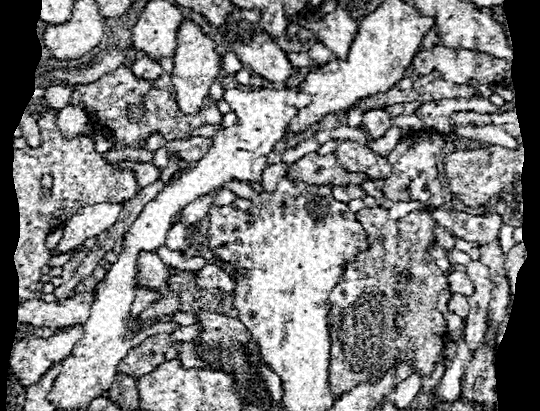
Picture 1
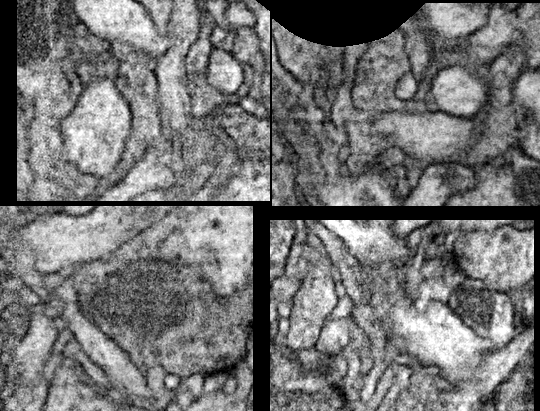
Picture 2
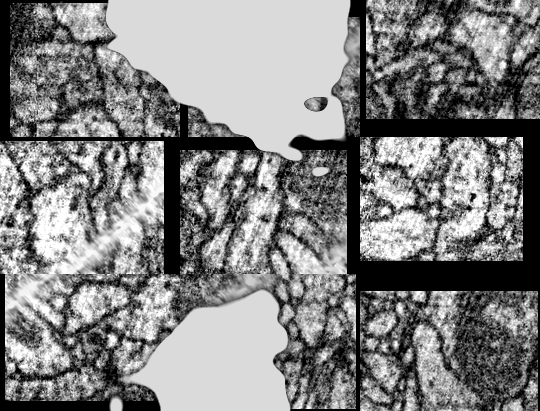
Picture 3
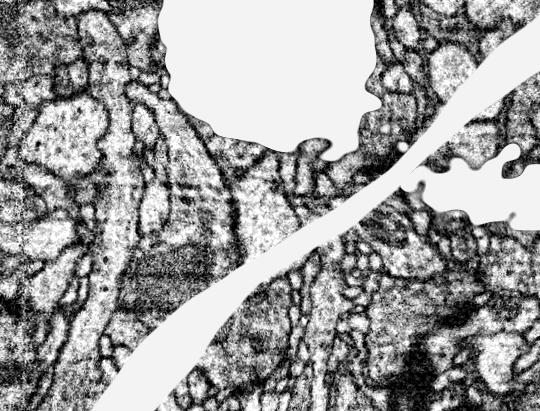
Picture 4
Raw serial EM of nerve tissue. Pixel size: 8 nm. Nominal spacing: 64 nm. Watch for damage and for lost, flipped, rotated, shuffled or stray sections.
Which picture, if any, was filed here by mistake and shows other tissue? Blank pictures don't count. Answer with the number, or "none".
none

